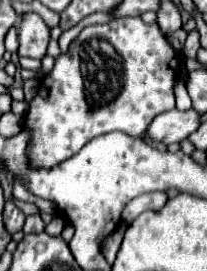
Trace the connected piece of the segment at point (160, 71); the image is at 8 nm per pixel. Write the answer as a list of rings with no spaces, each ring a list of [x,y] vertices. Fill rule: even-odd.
[[[117,18],[107,24],[83,28],[71,42],[69,52],[61,54],[55,60],[53,70],[41,80],[37,94],[29,102],[29,110],[23,116],[23,126],[31,132],[27,150],[29,166],[49,170],[75,156],[89,140],[113,130],[135,138],[143,136],[157,114],[175,108],[173,86],[179,70],[181,54],[171,48],[157,24],[145,24],[141,18]]]

